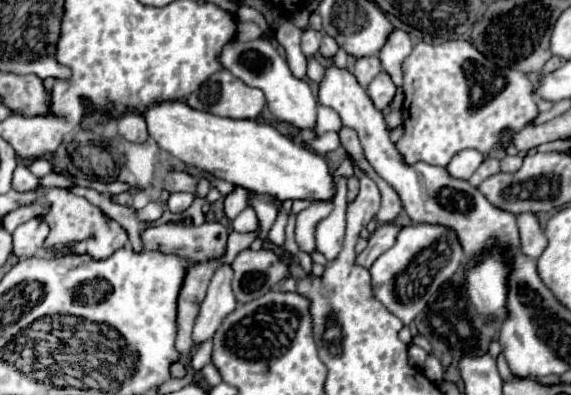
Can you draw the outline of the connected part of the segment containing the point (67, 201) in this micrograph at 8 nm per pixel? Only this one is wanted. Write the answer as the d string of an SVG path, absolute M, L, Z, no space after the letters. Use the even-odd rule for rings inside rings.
M52 188L52 190L48 190L46 198L52 204L52 208L44 216L44 220L50 224L50 234L48 234L46 242L44 242L44 250L62 248L66 242L76 240L78 242L76 248L74 248L76 254L88 252L92 258L102 260L102 258L108 258L118 248L126 246L126 230L118 222L106 218L102 214L102 210L98 206L90 204L86 198L74 196L72 192L68 192L64 188ZM110 222L114 222L114 226L110 226Z

